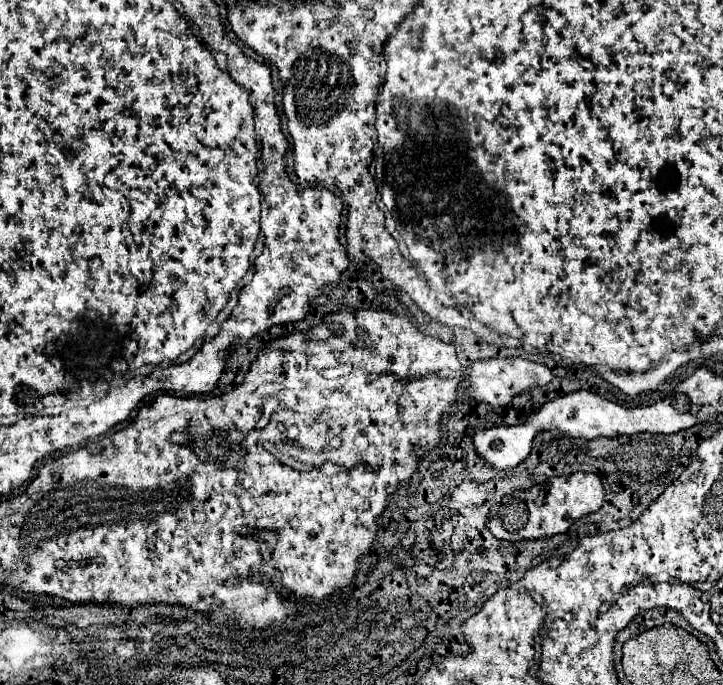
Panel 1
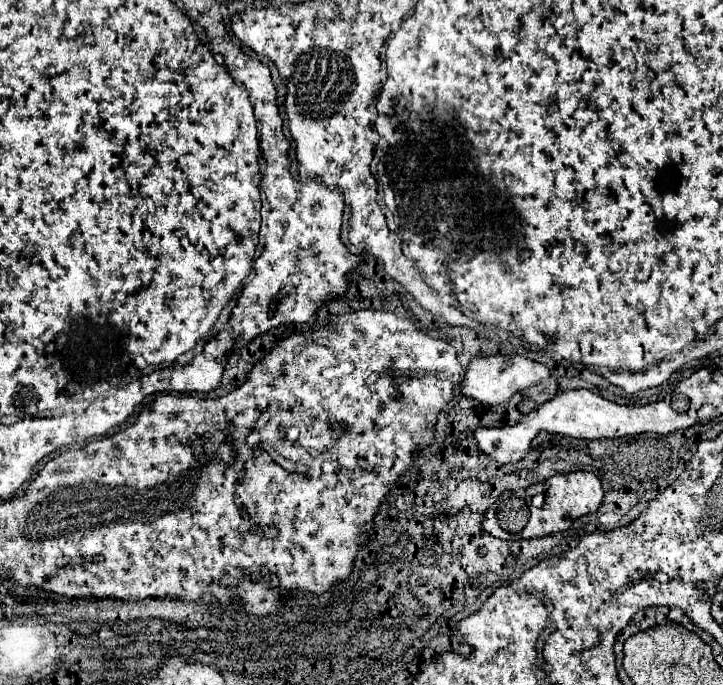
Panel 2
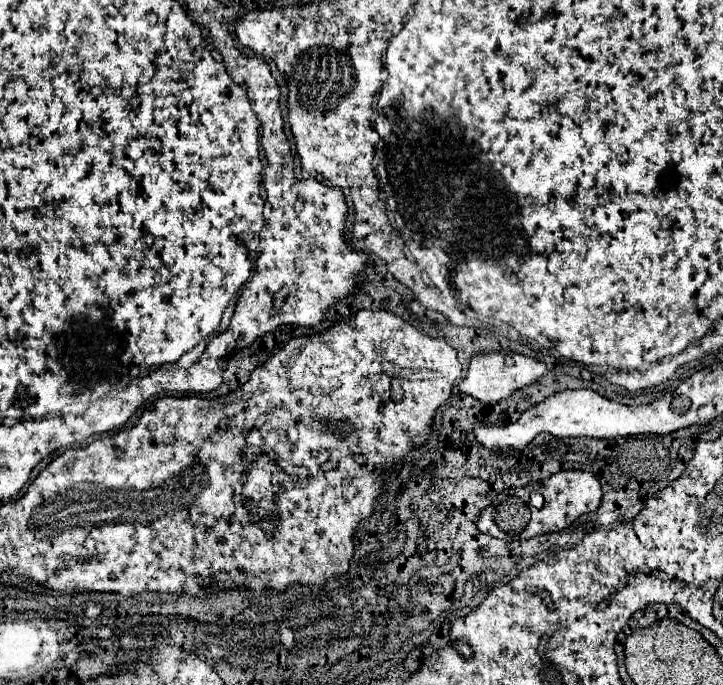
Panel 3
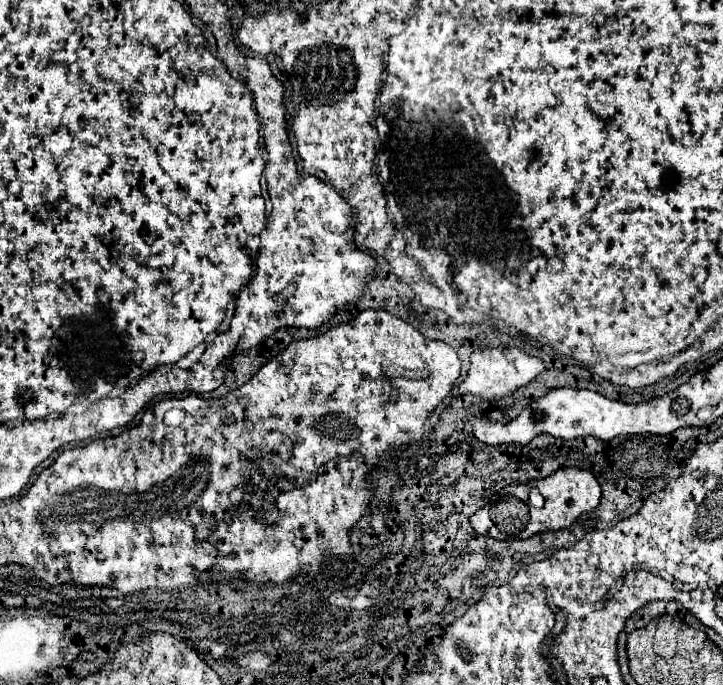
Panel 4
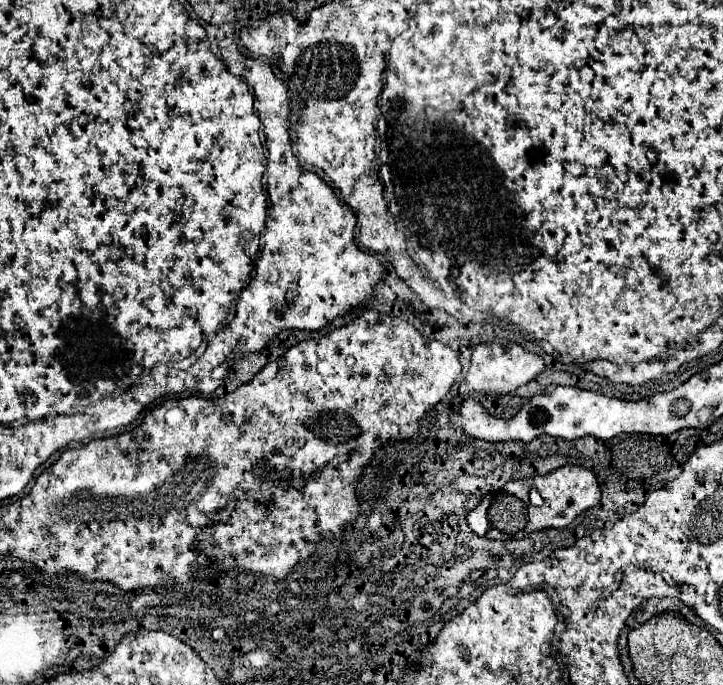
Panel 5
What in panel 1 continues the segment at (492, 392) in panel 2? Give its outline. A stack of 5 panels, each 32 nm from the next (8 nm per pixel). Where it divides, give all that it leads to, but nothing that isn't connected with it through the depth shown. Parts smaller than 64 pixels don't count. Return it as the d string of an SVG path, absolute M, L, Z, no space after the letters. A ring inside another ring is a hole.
M490 358L490 360L478 360L470 366L470 388L466 392L472 398L486 402L490 406L504 406L512 402L516 394L532 388L542 388L550 384L552 378L554 376L546 366L534 364L524 358Z

